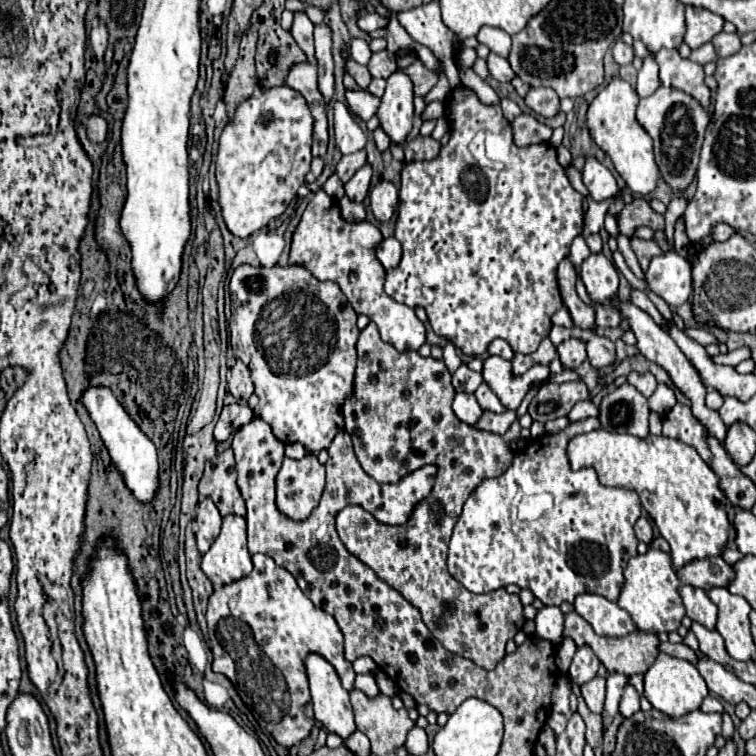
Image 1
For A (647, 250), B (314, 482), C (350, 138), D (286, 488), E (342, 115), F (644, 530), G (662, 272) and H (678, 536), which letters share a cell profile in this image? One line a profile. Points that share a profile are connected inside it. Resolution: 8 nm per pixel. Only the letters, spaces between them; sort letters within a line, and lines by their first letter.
A
B D
C E
F
G
H

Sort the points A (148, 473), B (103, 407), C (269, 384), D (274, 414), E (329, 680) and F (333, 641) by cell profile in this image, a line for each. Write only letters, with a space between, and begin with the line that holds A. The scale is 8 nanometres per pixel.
A B
C D
E
F

